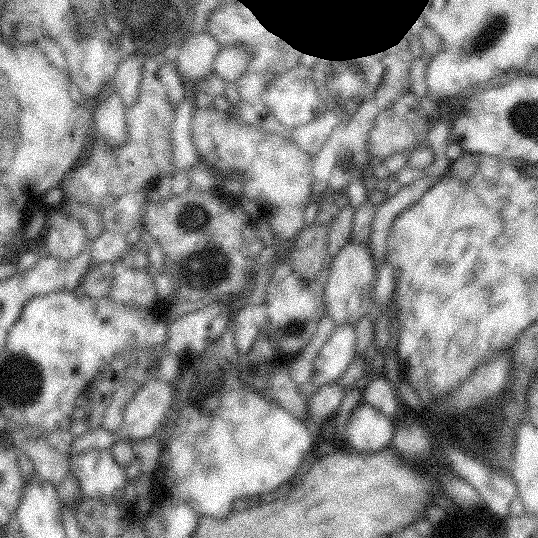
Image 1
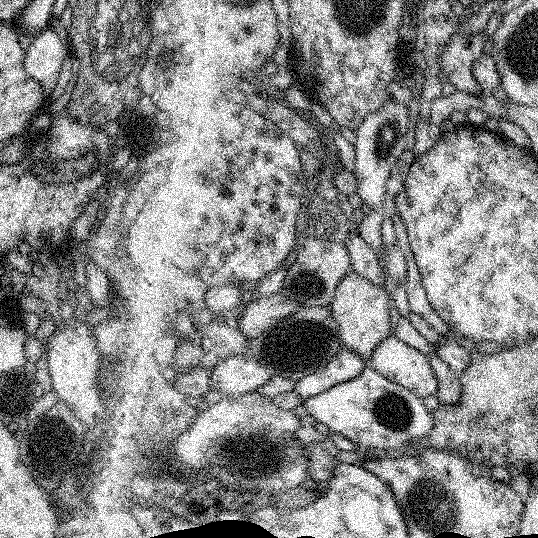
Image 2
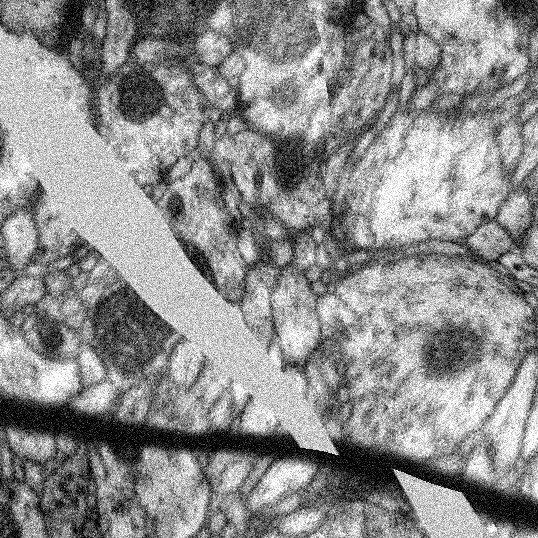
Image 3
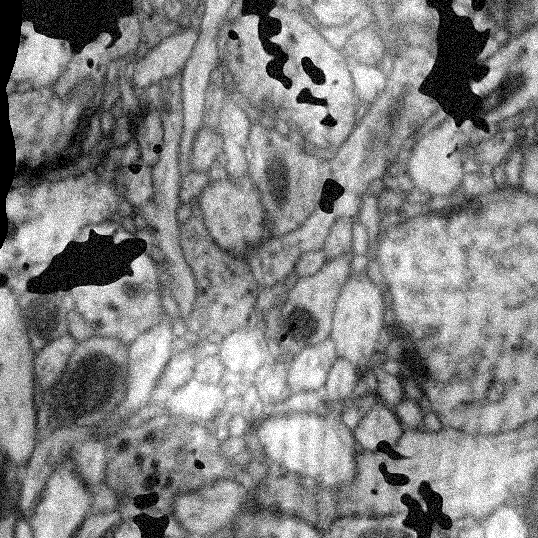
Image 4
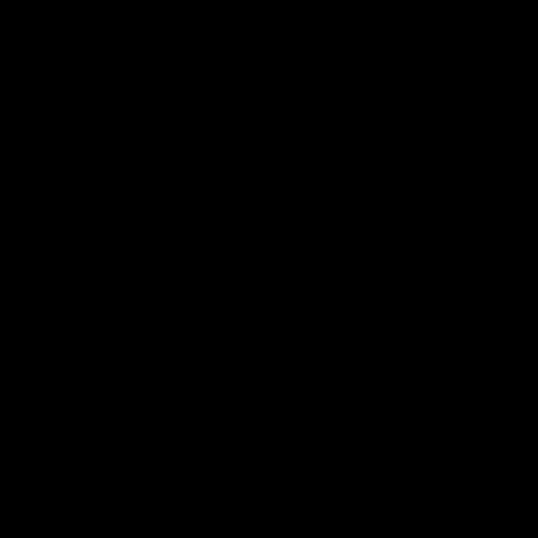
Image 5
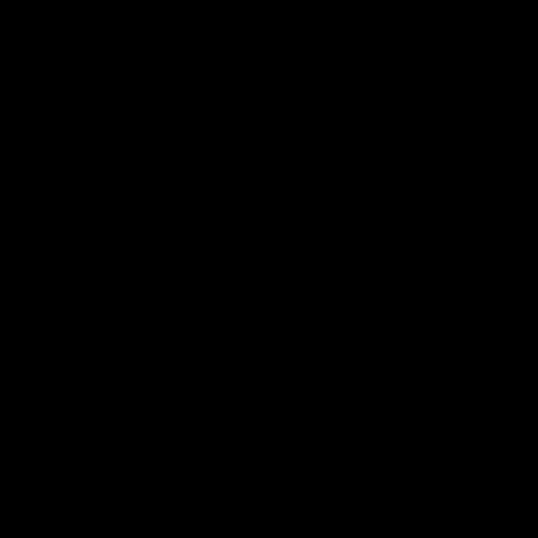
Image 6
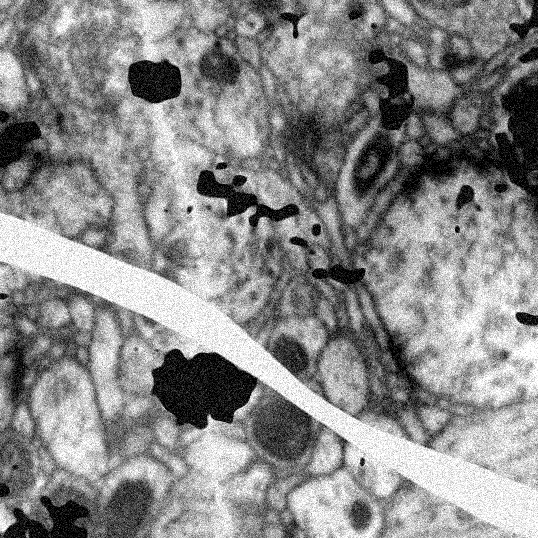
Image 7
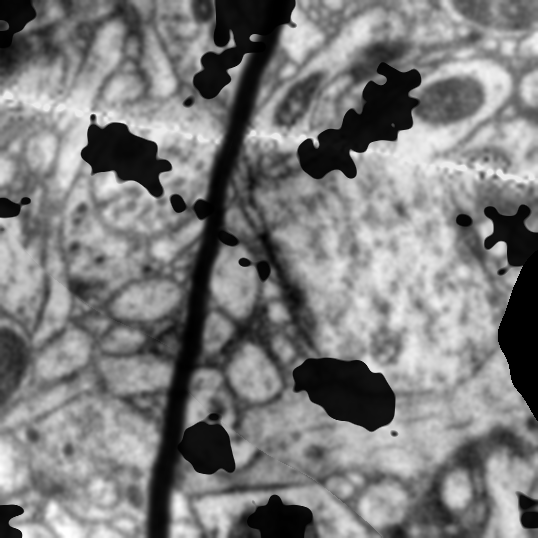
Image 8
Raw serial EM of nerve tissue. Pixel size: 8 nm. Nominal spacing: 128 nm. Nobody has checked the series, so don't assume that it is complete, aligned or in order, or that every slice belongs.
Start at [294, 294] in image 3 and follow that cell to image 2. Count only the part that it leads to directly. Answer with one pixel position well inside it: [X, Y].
[362, 310]

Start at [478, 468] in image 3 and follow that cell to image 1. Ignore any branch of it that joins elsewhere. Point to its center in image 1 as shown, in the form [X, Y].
[532, 467]

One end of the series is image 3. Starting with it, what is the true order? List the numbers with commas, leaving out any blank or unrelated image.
3, 1, 4, 8, 7, 2

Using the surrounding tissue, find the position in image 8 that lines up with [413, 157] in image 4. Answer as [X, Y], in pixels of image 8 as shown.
[265, 114]

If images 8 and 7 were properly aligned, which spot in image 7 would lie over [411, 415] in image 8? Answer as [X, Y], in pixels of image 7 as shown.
[529, 426]

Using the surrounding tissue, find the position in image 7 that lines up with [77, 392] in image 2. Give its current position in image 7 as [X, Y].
[74, 459]

